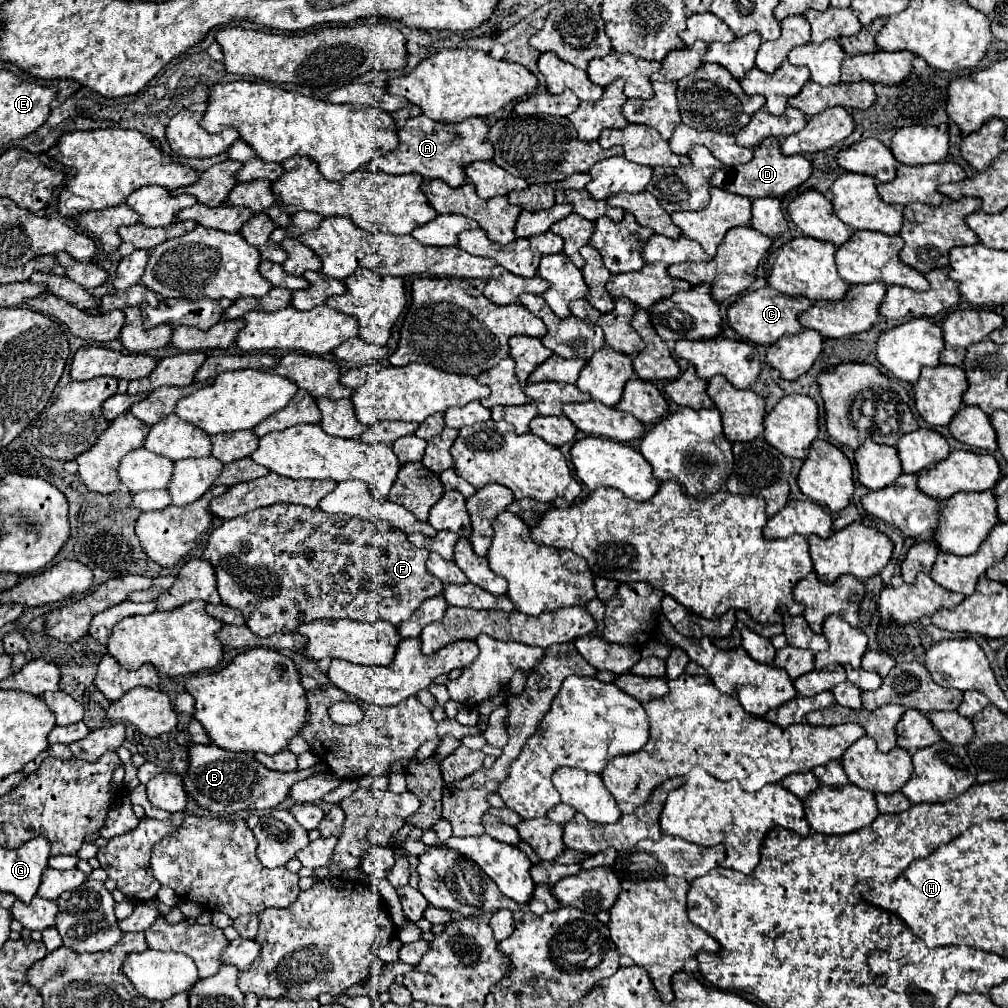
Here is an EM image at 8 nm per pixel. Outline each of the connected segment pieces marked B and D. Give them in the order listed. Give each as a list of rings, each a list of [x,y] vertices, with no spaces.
[[[192,744],[190,746],[190,768],[188,768],[188,776],[184,778],[184,788],[202,808],[208,808],[216,816],[228,816],[228,814],[236,814],[242,810],[276,808],[280,802],[288,798],[292,784],[322,772],[324,766],[326,766],[324,762],[318,762],[316,766],[308,770],[274,772],[258,764],[254,754],[230,752],[214,744],[208,744],[208,746]]]
[[[770,138],[764,140],[758,148],[754,148],[754,158],[748,164],[740,164],[740,166],[722,166],[714,176],[712,176],[712,186],[732,192],[732,194],[740,194],[740,196],[748,196],[752,200],[762,198],[762,196],[776,196],[782,198],[784,194],[788,194],[790,190],[798,188],[800,184],[804,184],[814,172],[812,162],[804,156],[786,156],[780,150],[780,140],[778,138]]]

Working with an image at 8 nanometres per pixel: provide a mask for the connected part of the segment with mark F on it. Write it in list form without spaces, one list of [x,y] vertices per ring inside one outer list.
[[[276,504],[276,506],[266,506],[266,508],[258,508],[254,512],[248,512],[240,518],[232,518],[226,520],[222,526],[218,526],[206,544],[206,550],[202,554],[204,560],[208,560],[214,570],[216,570],[216,578],[218,578],[218,594],[222,598],[222,604],[230,606],[230,608],[238,608],[242,612],[242,616],[246,616],[246,626],[258,634],[258,636],[272,636],[272,634],[286,634],[286,632],[294,632],[300,624],[310,622],[314,618],[350,618],[350,620],[368,620],[368,622],[376,622],[376,620],[388,620],[390,624],[400,624],[404,620],[408,620],[412,616],[412,612],[428,598],[442,594],[444,584],[442,580],[438,580],[434,574],[428,572],[426,568],[426,560],[428,560],[428,550],[426,548],[416,548],[408,536],[404,532],[398,532],[398,528],[392,528],[390,524],[374,524],[374,522],[366,522],[366,520],[358,520],[358,518],[350,518],[350,516],[334,516],[334,514],[326,514],[320,508],[306,508],[300,504]]]

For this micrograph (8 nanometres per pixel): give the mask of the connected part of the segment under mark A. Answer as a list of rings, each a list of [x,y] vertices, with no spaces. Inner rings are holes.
[[[420,114],[416,118],[408,118],[406,124],[398,130],[400,144],[396,150],[376,158],[370,162],[370,170],[388,172],[388,174],[408,174],[418,172],[424,178],[440,178],[448,186],[464,186],[466,184],[466,166],[478,160],[492,160],[494,146],[488,142],[490,124],[484,118],[470,118],[462,122],[436,122],[428,116]]]

